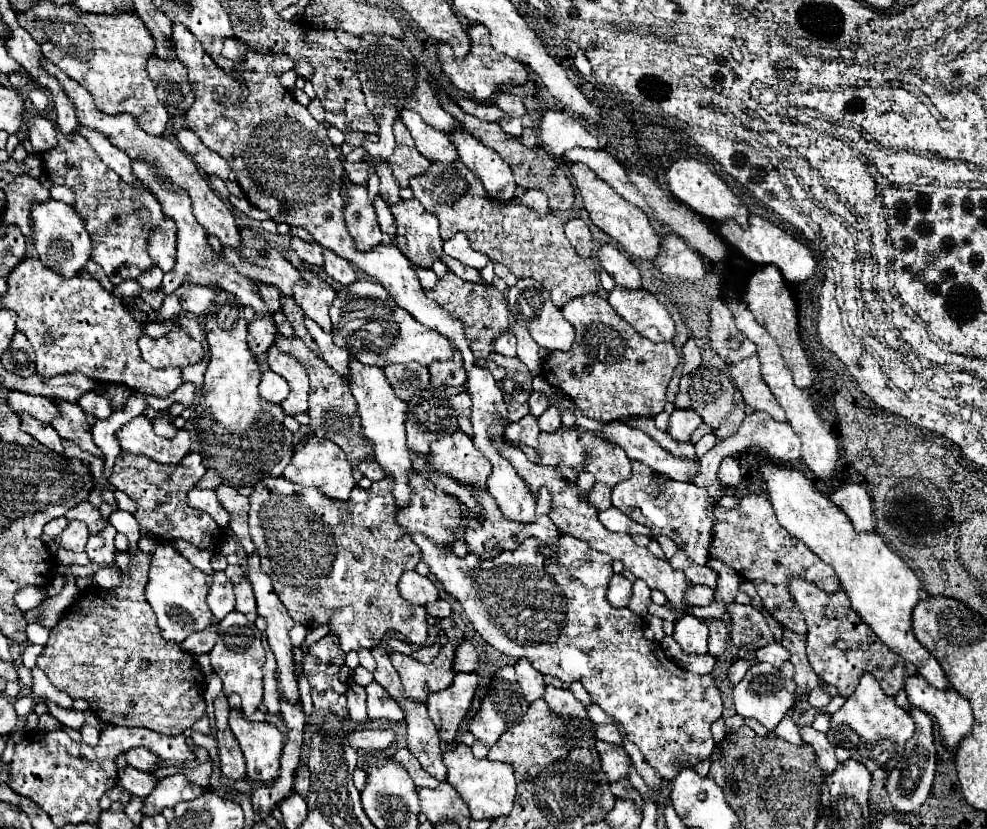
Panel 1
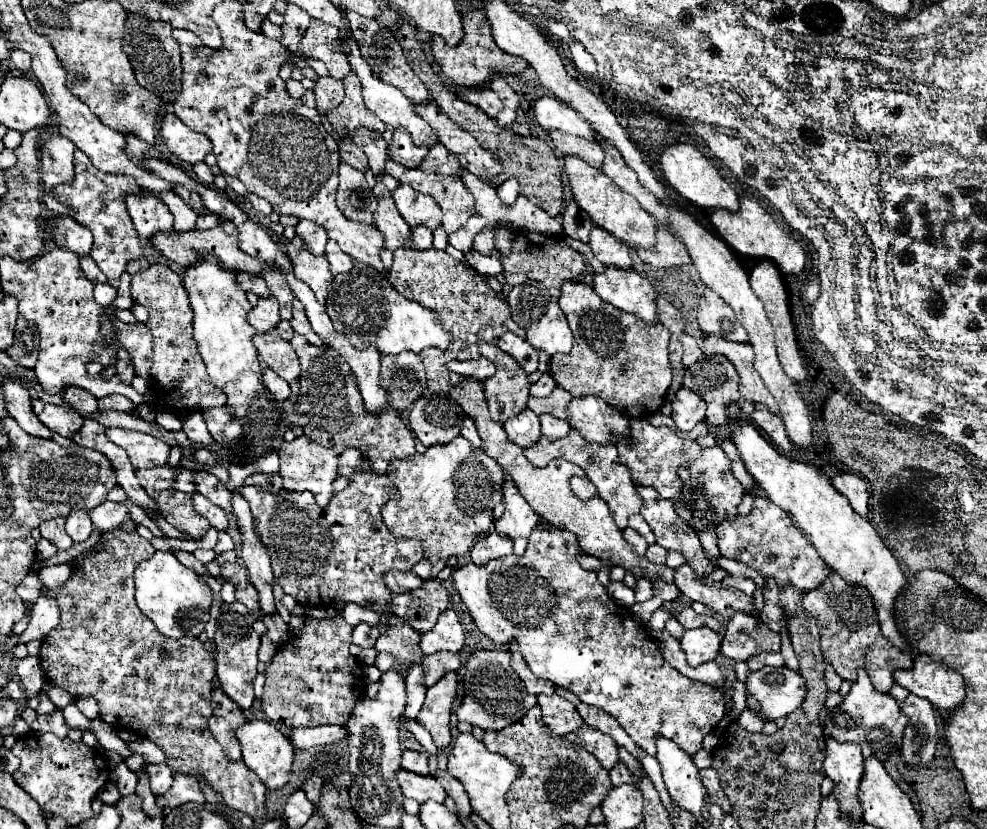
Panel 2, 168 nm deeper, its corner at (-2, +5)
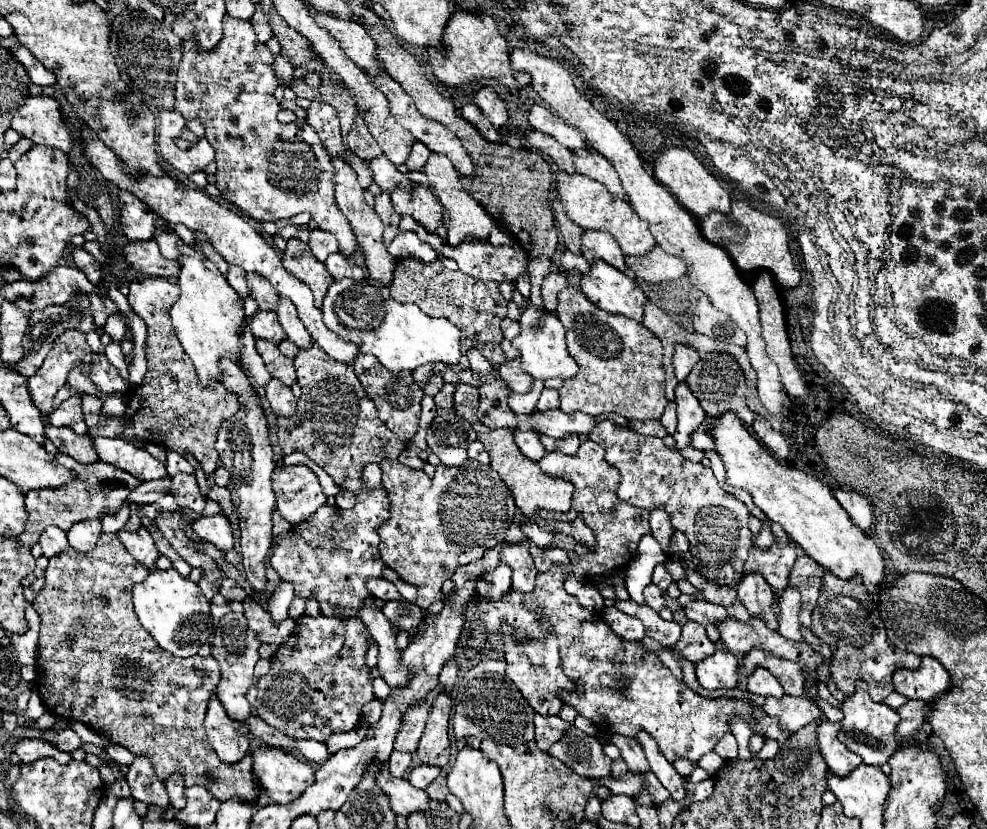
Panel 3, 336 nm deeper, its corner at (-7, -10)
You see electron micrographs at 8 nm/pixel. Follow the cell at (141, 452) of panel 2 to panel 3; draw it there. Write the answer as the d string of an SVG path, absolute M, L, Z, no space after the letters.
M93 437L93 447L101 461L123 469L141 481L163 479L167 475L167 469L161 461L157 461L145 449L137 449L123 439Z

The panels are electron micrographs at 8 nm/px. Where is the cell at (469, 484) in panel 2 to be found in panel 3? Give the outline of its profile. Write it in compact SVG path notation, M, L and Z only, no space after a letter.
M385 459L381 461L381 473L383 473L383 479L381 479L383 489L387 491L387 497L391 501L391 507L389 507L391 515L377 529L381 539L379 555L383 563L393 571L397 571L405 583L419 587L415 603L421 609L427 609L431 603L443 599L441 585L443 581L451 579L457 567L469 565L471 561L481 559L485 549L491 549L505 539L505 533L515 515L515 501L507 491L503 479L489 465L481 465L479 461L473 461L473 459L467 459L459 467L447 467L439 463L433 475L405 467L399 461Z

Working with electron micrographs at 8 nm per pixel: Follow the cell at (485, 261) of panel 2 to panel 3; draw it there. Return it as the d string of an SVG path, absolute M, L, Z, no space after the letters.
M489 241L461 243L457 249L447 245L445 255L455 259L459 269L481 281L515 281L527 271L527 253L517 245L491 245Z

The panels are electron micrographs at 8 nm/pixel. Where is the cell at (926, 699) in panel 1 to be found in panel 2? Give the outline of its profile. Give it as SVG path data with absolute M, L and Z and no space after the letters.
M924 654L914 660L910 670L896 670L894 680L910 694L928 698L944 714L956 710L966 696L962 676Z

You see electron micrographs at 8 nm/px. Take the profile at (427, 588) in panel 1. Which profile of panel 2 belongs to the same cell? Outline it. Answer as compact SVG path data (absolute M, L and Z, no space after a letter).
M390 570L384 576L386 586L394 592L394 594L404 594L416 588L422 588L426 584L426 580L420 580L420 576L416 576L414 572L398 572L398 570Z

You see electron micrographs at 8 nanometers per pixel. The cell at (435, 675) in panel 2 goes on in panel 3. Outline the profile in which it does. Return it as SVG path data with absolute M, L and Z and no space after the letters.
M441 685L435 687L423 703L413 705L413 707L405 713L401 731L399 731L397 737L395 737L395 749L397 749L397 751L415 753L417 743L419 743L419 739L421 739L421 733L423 733L423 729L425 729L425 721L427 721L427 715L429 715L429 707L431 707L433 699L435 699L441 691L443 691Z

